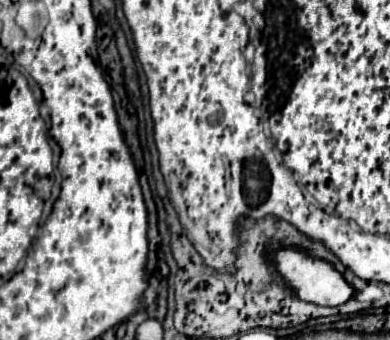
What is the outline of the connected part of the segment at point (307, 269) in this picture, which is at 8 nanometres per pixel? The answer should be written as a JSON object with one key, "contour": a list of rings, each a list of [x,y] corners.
{"contour":[[[302,246],[298,248],[282,248],[282,252],[274,252],[274,268],[278,268],[278,274],[282,276],[290,296],[298,296],[298,300],[312,302],[318,306],[340,306],[346,300],[354,296],[352,284],[346,282],[342,272],[334,268],[328,260],[310,256],[310,252]]]}

